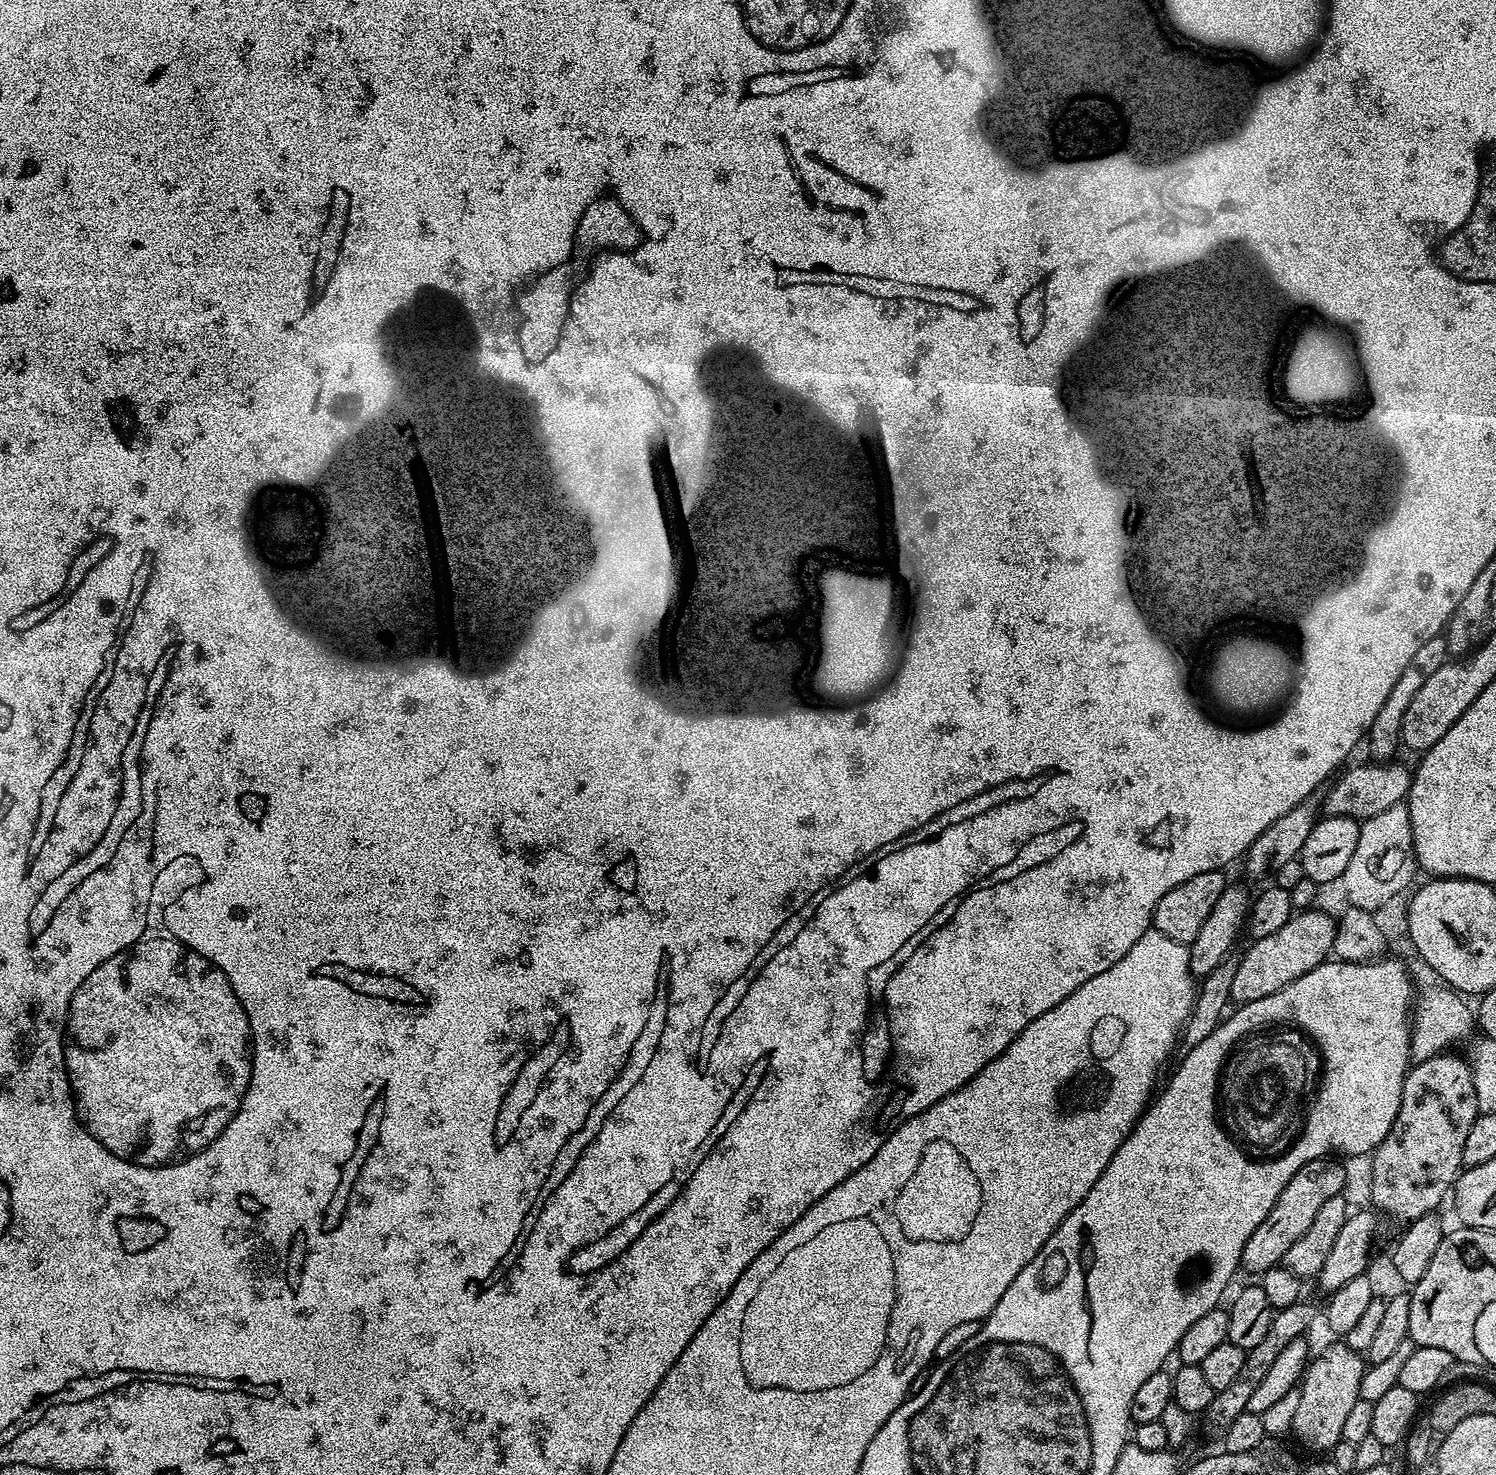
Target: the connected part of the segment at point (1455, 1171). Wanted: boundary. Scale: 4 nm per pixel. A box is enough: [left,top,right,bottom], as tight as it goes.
[1371,1051,1480,1222]

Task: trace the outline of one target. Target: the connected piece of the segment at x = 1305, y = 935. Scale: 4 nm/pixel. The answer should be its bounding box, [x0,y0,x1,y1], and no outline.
[1232,911,1337,1005]

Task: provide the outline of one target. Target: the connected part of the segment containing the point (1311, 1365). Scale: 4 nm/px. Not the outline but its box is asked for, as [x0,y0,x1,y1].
[1291,1342,1366,1454]

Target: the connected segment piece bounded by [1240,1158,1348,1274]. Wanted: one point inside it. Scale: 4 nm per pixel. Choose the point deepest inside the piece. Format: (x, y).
(1318, 1181)

